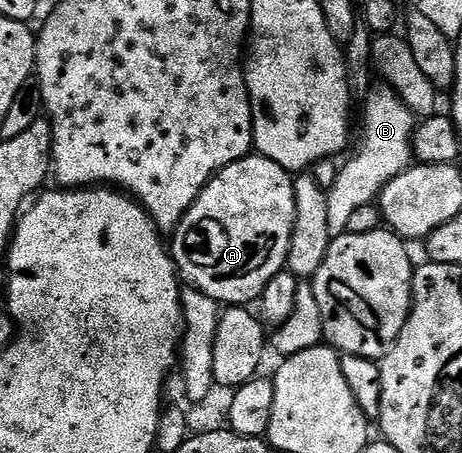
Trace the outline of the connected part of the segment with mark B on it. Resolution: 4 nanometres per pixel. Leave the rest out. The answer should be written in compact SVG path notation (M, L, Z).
M384 84L370 89L365 98L365 111L361 114L361 143L353 158L344 159L335 184L328 187L327 208L329 209L329 229L334 235L346 233L349 221L356 210L361 210L380 193L390 179L414 165L413 128L415 115L397 97L394 90Z

